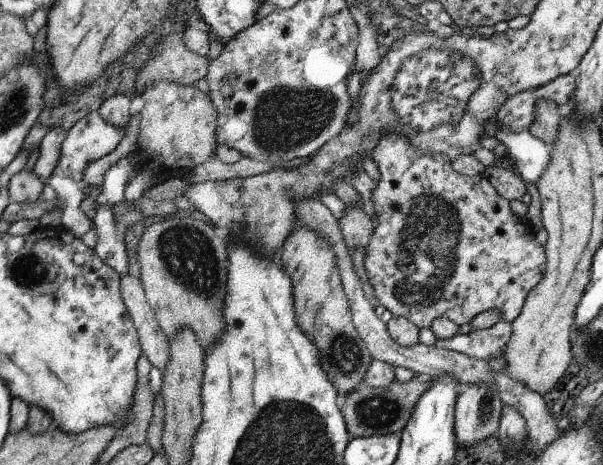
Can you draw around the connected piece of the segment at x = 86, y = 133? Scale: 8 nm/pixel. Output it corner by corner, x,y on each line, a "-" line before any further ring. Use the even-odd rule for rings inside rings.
92,111
82,119
78,120
72,128
66,132
66,137
61,146
61,154
57,164
57,171
62,172
66,178
76,182
82,181
85,170
90,164
104,156
109,155
120,144
120,141
128,131
132,118
124,126
114,126
102,118
99,111

